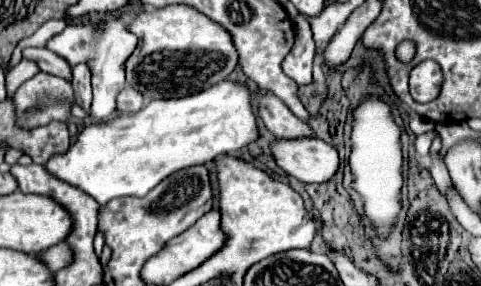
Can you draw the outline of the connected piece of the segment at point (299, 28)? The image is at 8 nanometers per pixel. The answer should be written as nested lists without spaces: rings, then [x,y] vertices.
[[[296,16],[294,20],[296,28],[296,40],[290,50],[290,54],[282,62],[282,70],[286,76],[290,76],[296,84],[310,84],[312,82],[312,66],[314,66],[314,40],[310,24],[304,16]]]

